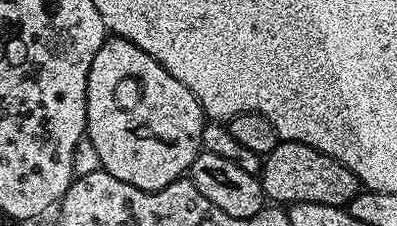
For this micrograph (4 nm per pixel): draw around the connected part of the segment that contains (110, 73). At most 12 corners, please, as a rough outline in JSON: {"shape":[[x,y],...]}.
{"shape":[[108,37],[86,138],[143,191],[200,156],[206,116],[178,77]]}

